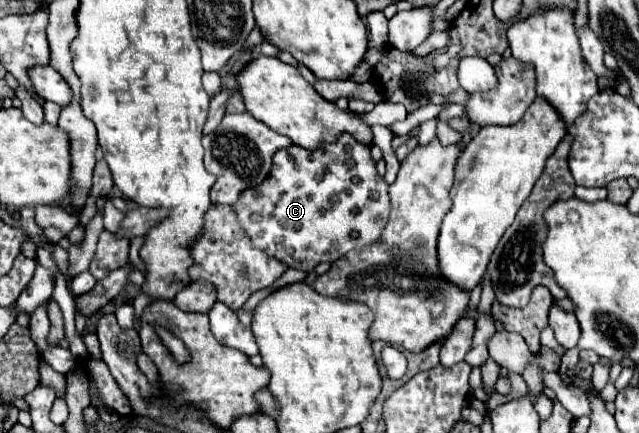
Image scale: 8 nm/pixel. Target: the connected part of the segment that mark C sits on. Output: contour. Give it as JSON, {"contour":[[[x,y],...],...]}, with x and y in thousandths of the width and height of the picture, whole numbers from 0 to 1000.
{"contour":[[[534,309],[531,328],[505,333],[499,346],[474,346],[455,333],[430,356],[421,406],[393,439],[380,439],[380,453],[362,476],[371,508],[399,573],[415,577],[418,591],[433,596],[452,619],[487,628],[502,605],[524,605],[543,582],[562,582],[593,554],[612,490],[609,425],[590,402],[581,342],[568,328],[556,328],[549,309]]]}

